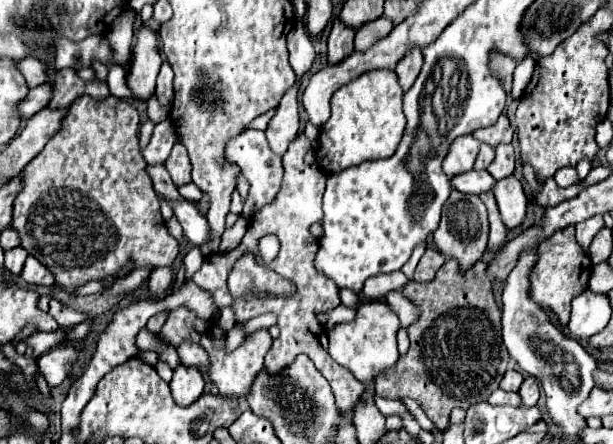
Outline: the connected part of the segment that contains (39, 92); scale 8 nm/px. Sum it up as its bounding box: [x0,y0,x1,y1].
[18,83,52,119]

